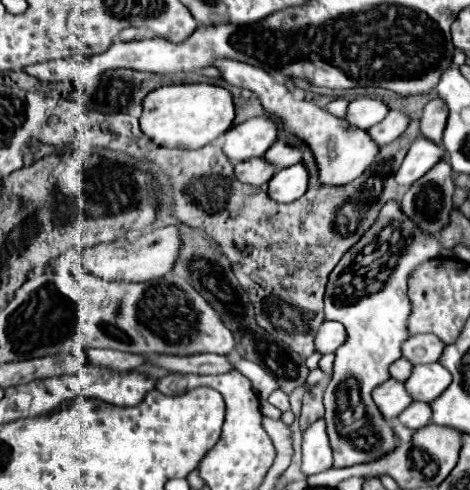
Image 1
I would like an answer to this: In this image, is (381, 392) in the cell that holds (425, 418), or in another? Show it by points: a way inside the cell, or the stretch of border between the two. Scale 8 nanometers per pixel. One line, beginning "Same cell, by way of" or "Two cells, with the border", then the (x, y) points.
Two cells, with the border (397, 422), (399, 414), (401, 414), (403, 410), (406, 410), (414, 401)

